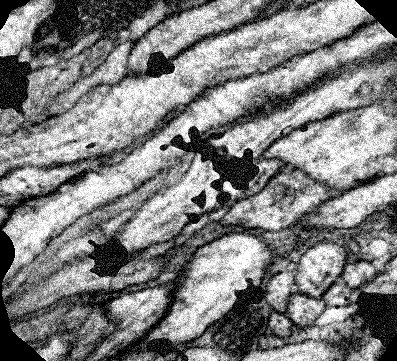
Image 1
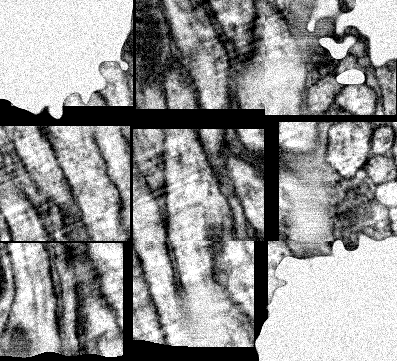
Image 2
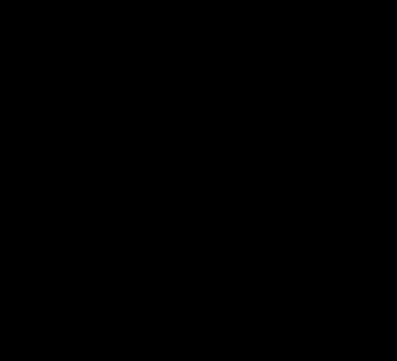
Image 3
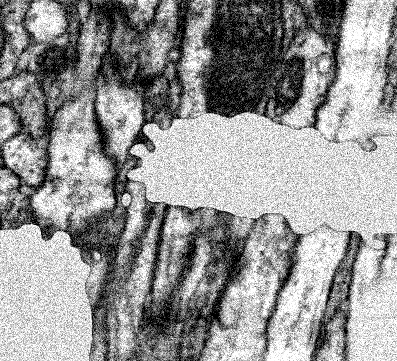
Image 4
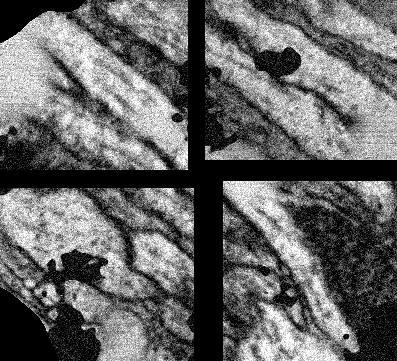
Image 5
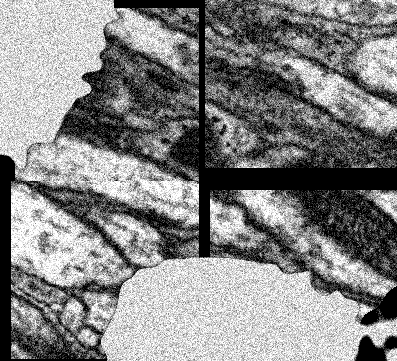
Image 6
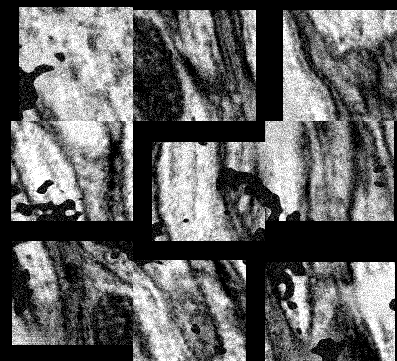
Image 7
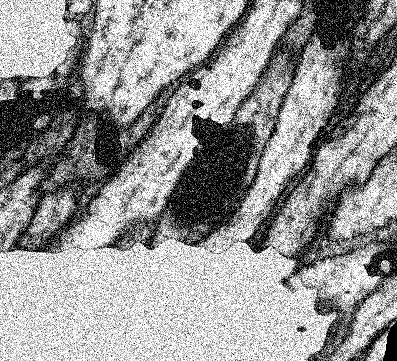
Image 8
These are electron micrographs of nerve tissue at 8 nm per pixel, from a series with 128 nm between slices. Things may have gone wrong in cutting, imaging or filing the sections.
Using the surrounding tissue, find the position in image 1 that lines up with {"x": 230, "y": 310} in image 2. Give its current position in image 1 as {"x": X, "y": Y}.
{"x": 374, "y": 90}

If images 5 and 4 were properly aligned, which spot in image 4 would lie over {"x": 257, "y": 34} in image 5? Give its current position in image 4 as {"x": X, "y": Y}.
{"x": 312, "y": 268}

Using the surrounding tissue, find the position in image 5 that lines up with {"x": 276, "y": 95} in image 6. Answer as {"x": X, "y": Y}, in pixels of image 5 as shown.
{"x": 331, "y": 140}

